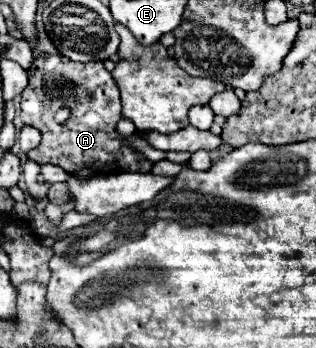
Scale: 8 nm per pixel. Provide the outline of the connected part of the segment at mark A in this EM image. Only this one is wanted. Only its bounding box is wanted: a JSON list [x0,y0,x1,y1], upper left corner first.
[22,54,150,176]

